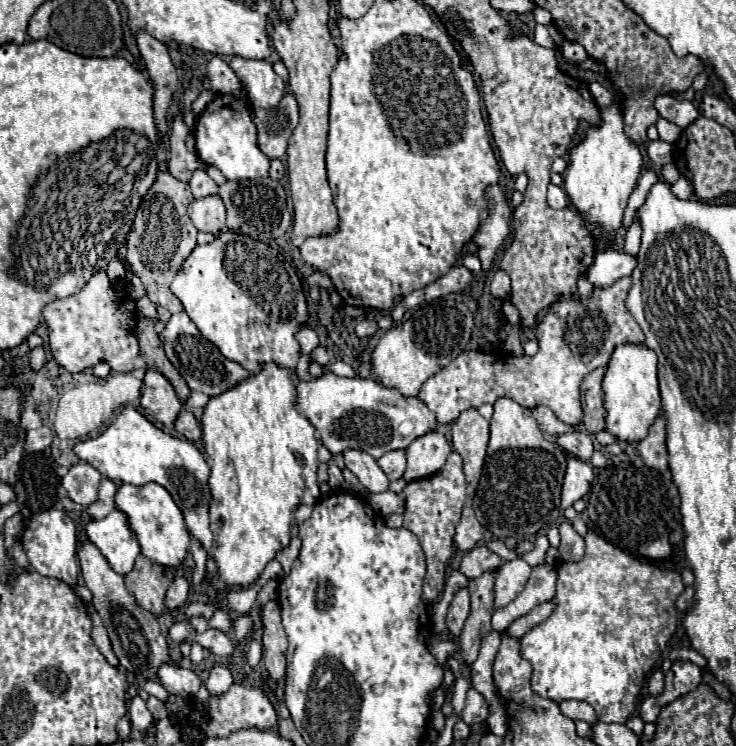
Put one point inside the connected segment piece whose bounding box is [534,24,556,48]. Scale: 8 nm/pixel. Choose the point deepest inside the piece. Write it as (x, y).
(542, 37)

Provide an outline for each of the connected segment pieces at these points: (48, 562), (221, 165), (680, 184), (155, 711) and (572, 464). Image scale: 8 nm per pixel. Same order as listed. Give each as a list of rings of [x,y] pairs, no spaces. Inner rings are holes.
[[[50,508],[50,510],[34,514],[22,536],[22,546],[30,560],[30,566],[38,574],[58,578],[66,582],[68,586],[76,586],[78,572],[80,572],[80,564],[76,558],[76,526],[62,510]]]
[[[216,94],[216,98],[208,104],[204,114],[200,114],[196,122],[196,152],[202,162],[216,166],[226,180],[252,180],[252,178],[266,178],[270,160],[260,152],[256,144],[256,126],[252,122],[252,112],[244,100],[232,94]],[[240,108],[240,112],[236,110]]]
[[[684,176],[678,178],[678,182],[672,186],[672,190],[674,190],[674,194],[676,194],[678,198],[690,198],[690,196],[694,196],[694,188],[692,188],[690,180],[684,178]]]
[[[150,696],[146,704],[148,704],[148,710],[152,712],[152,716],[154,716],[156,720],[162,720],[162,718],[166,718],[166,716],[168,716],[168,712],[166,712],[166,706],[164,706],[164,702],[160,702],[158,698]]]
[[[570,458],[562,484],[562,508],[568,508],[576,500],[584,498],[590,492],[592,480],[594,480],[594,470],[590,468],[590,464],[578,458]]]

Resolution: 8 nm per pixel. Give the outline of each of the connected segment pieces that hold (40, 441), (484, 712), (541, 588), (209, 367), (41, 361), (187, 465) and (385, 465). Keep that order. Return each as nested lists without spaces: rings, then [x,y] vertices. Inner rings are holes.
[[[40,426],[36,430],[26,432],[26,452],[40,452],[52,444],[52,430],[48,426]]]
[[[474,688],[468,690],[468,698],[466,698],[466,706],[461,714],[462,720],[470,726],[474,722],[480,722],[480,720],[486,720],[490,716],[490,706],[488,702],[484,700],[484,696],[480,692],[476,692]]]
[[[540,564],[532,568],[532,576],[526,582],[526,588],[512,600],[508,606],[498,608],[492,616],[492,628],[504,632],[516,618],[528,614],[534,606],[552,600],[556,594],[556,566]]]
[[[178,312],[168,320],[166,328],[160,332],[160,342],[164,346],[168,360],[182,374],[182,378],[186,380],[190,390],[202,392],[206,396],[218,396],[220,392],[234,388],[236,384],[240,384],[242,380],[246,380],[250,376],[250,372],[244,370],[240,364],[224,358],[220,354],[220,350],[200,334],[200,330],[188,318],[186,312]]]
[[[43,347],[34,348],[30,352],[30,368],[32,370],[40,370],[46,364],[46,355]]]
[[[124,406],[116,420],[100,432],[96,438],[88,438],[84,442],[78,442],[74,448],[74,454],[80,460],[86,460],[92,464],[102,476],[120,480],[122,484],[148,484],[156,482],[164,486],[178,508],[184,512],[184,520],[188,524],[188,530],[194,538],[202,542],[206,550],[212,546],[212,532],[208,528],[208,506],[210,506],[210,488],[208,488],[208,476],[210,468],[200,454],[200,450],[184,438],[170,436],[156,428],[146,416],[142,416],[134,406]]]
[[[404,450],[386,452],[378,460],[378,464],[384,470],[384,474],[388,476],[388,480],[398,480],[398,478],[402,478],[402,474],[406,470],[406,454],[404,454]]]

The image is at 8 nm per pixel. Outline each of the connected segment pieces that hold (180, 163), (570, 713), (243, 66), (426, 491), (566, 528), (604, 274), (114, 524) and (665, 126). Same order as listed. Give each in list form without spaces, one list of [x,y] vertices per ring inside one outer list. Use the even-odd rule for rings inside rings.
[[[182,116],[174,118],[174,124],[170,128],[170,162],[168,162],[168,172],[182,180],[188,182],[194,174],[194,170],[200,168],[200,160],[194,152],[188,152],[186,148],[186,138],[190,130],[184,124]]]
[[[564,700],[560,702],[560,710],[564,716],[572,720],[584,720],[588,724],[596,724],[598,718],[594,714],[594,708],[588,702],[578,702],[578,700]]]
[[[234,56],[230,68],[248,90],[248,100],[252,108],[274,108],[284,96],[286,86],[282,78],[272,70],[272,62],[246,60],[242,56]]]
[[[452,452],[444,464],[444,468],[440,472],[436,472],[430,478],[422,478],[422,480],[412,480],[408,482],[408,486],[404,488],[404,496],[406,496],[406,512],[404,512],[404,528],[410,530],[424,554],[426,554],[426,578],[424,578],[424,602],[434,602],[442,590],[444,590],[444,570],[446,570],[446,562],[454,552],[454,528],[460,522],[460,514],[462,514],[462,506],[464,506],[464,498],[466,498],[466,478],[464,478],[464,470],[462,470],[462,458],[458,452]]]
[[[564,522],[560,526],[562,542],[558,546],[558,560],[560,562],[578,562],[584,556],[584,538],[568,524]]]
[[[606,250],[602,254],[596,254],[590,270],[588,270],[588,282],[594,288],[608,288],[616,280],[630,276],[636,268],[636,258],[624,252]]]
[[[114,510],[102,520],[90,520],[86,534],[90,536],[90,542],[94,542],[94,546],[106,556],[114,572],[124,576],[132,570],[134,560],[140,554],[140,546],[124,512]]]
[[[664,118],[657,121],[656,128],[664,142],[676,142],[678,136],[680,136],[680,126],[676,126],[676,124],[672,124],[672,122],[664,120]]]

